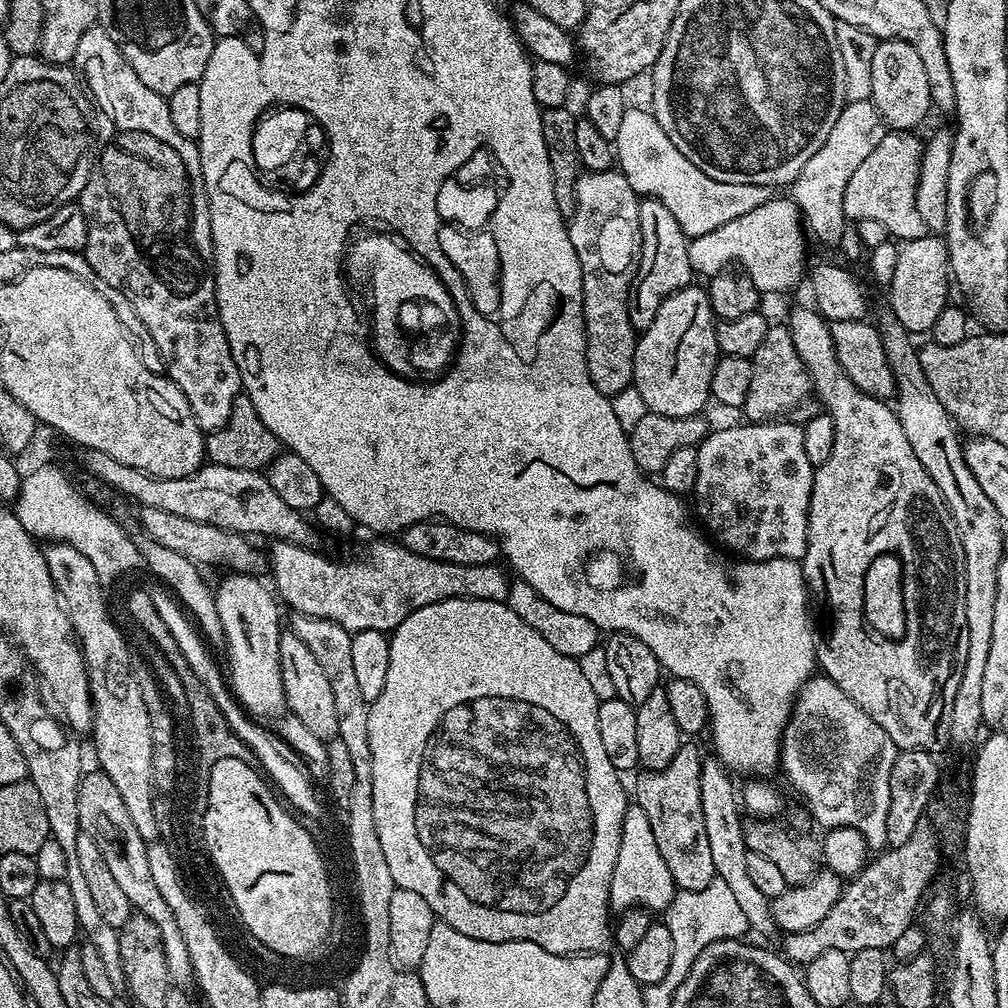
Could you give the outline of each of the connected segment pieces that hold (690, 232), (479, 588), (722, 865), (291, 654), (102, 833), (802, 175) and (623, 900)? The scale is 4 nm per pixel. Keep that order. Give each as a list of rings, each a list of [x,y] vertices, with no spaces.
[[[630,106],[624,110],[614,147],[619,171],[623,172],[631,188],[637,195],[660,200],[689,238],[710,234],[710,230],[718,230],[718,226],[726,226],[726,222],[734,222],[734,218],[758,210],[758,206],[774,196],[773,189],[766,184],[718,182],[710,178],[710,174],[702,174],[702,170],[666,138],[656,116],[646,108]]]
[[[388,538],[373,540],[376,541],[357,560],[331,560],[320,550],[285,540],[275,541],[270,551],[270,577],[275,595],[285,605],[288,603],[293,613],[338,622],[338,626],[350,633],[378,630],[385,634],[410,618],[414,610],[443,600],[507,601],[510,576],[499,563],[458,566],[454,562],[422,558],[403,543],[391,544]]]
[[[705,758],[702,762],[702,816],[706,821],[706,838],[710,841],[710,855],[714,861],[714,870],[716,871],[716,879],[726,882],[734,899],[738,901],[738,907],[746,913],[746,922],[749,929],[754,933],[761,932],[764,936],[777,935],[778,929],[774,918],[772,917],[772,905],[770,898],[766,894],[761,894],[754,887],[754,882],[750,878],[749,870],[746,866],[746,854],[749,852],[746,846],[746,838],[744,837],[745,817],[742,815],[742,804],[738,799],[738,788],[732,785],[733,777],[727,768],[715,758]]]
[[[290,630],[281,631],[278,658],[287,711],[296,716],[302,726],[309,728],[313,734],[318,734],[320,740],[327,742],[337,739],[338,718],[334,710],[334,690],[330,690],[330,678],[322,674],[322,666],[318,666],[314,654],[310,654],[306,642],[302,642],[302,638],[298,638]]]
[[[85,771],[78,786],[78,822],[80,831],[90,834],[98,850],[102,850],[102,858],[111,876],[116,879],[119,888],[126,893],[130,906],[135,911],[146,914],[154,926],[158,926],[158,934],[162,936],[162,951],[166,953],[166,974],[168,983],[173,988],[191,989],[194,984],[190,950],[186,950],[186,938],[182,938],[182,930],[178,930],[178,922],[174,922],[174,910],[162,894],[158,894],[158,885],[150,875],[150,860],[148,858],[149,841],[138,834],[134,821],[122,803],[122,794],[114,787],[114,782],[104,772]]]
[[[861,98],[845,103],[838,114],[838,122],[834,122],[834,130],[826,134],[826,142],[802,166],[802,170],[790,185],[790,198],[799,208],[803,219],[816,231],[820,240],[836,240],[844,232],[846,217],[844,215],[844,187],[850,182],[850,174],[866,162],[866,158],[874,151],[874,146],[882,142],[886,131],[884,119],[871,99]]]
[[[629,806],[622,822],[622,838],[618,846],[618,858],[614,862],[614,878],[610,878],[609,905],[617,913],[626,912],[630,908],[642,908],[652,914],[663,913],[675,898],[678,889],[662,853],[658,850],[658,841],[654,839],[654,830],[650,830],[650,822],[646,814],[638,806]]]

